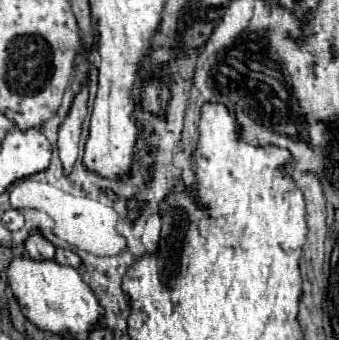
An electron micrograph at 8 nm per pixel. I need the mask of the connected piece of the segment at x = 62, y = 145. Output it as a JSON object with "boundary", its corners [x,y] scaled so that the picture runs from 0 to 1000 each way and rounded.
{"boundary":[[[239,247],[239,265],[215,288],[209,318],[168,388],[174,394],[168,441],[174,441],[174,465],[192,512],[215,500],[233,459],[233,406],[245,382],[245,353],[257,341],[257,294],[263,294],[263,247]]]}

